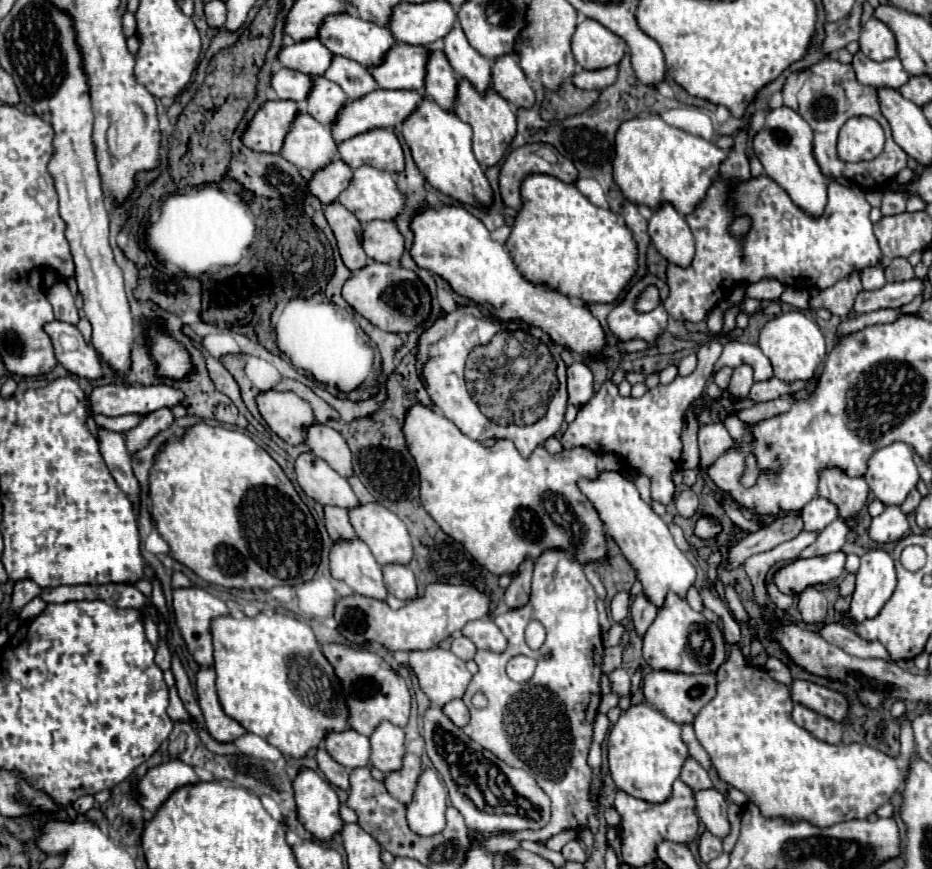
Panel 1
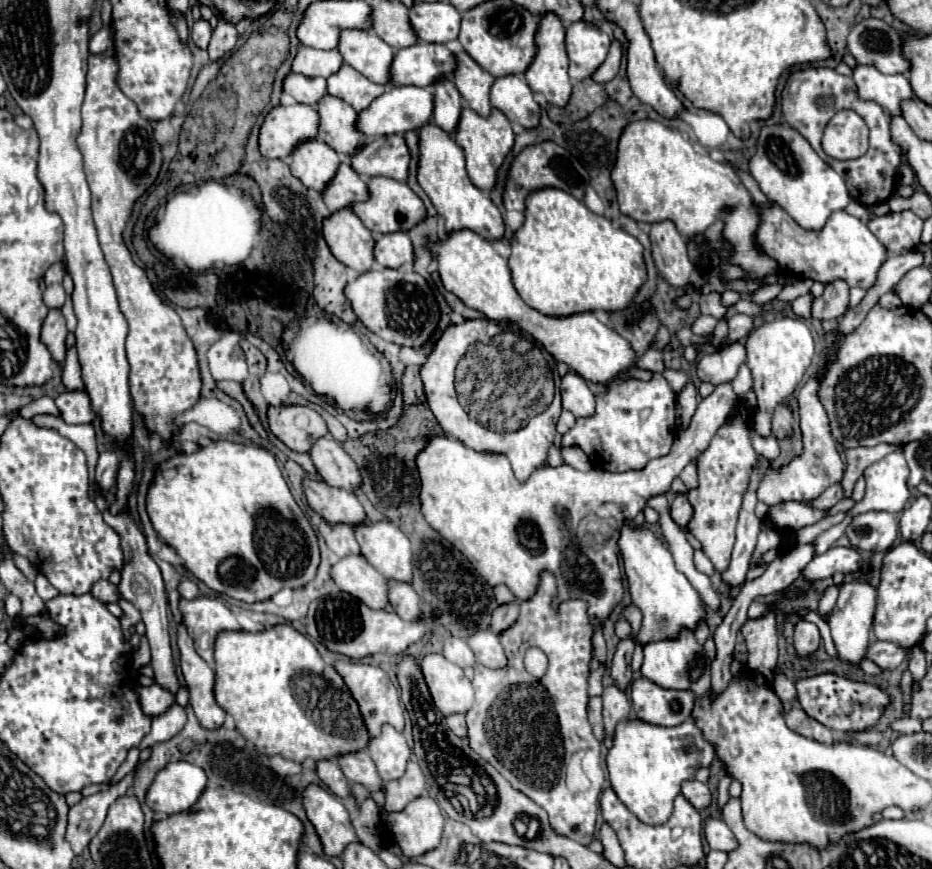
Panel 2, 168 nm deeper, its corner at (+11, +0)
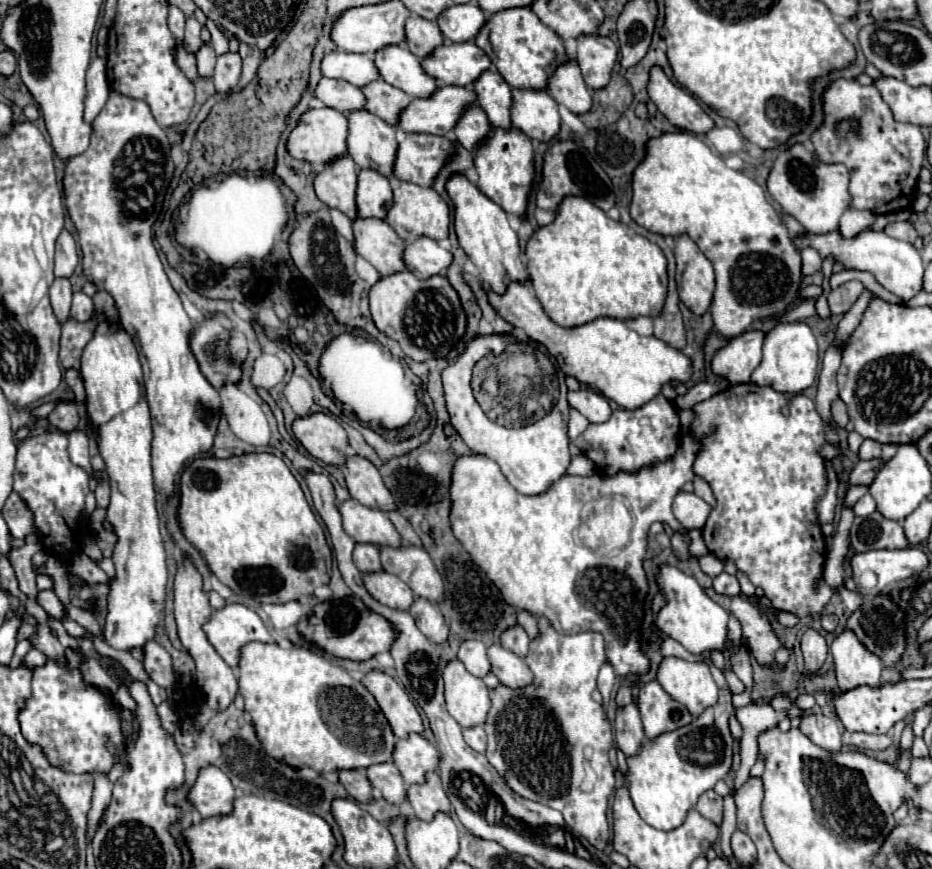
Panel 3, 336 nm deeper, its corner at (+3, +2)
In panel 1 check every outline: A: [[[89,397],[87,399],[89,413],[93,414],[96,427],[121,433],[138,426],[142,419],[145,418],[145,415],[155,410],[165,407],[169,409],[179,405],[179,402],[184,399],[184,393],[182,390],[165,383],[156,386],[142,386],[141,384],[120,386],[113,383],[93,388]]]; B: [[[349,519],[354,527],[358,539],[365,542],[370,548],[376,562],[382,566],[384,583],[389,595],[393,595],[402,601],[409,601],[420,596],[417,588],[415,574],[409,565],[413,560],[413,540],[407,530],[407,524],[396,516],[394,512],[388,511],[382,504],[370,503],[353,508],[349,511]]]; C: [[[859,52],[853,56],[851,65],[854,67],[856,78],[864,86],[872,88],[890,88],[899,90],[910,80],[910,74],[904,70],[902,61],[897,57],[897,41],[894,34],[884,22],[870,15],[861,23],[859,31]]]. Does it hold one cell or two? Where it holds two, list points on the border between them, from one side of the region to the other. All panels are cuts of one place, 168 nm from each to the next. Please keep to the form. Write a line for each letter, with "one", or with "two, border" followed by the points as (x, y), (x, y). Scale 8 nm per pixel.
A: two, border (93, 415), (115, 416), (128, 413), (144, 415)
B: two, border (382, 567), (387, 563), (400, 563), (408, 567)
C: two, border (859, 52), (861, 51), (875, 61), (897, 57)

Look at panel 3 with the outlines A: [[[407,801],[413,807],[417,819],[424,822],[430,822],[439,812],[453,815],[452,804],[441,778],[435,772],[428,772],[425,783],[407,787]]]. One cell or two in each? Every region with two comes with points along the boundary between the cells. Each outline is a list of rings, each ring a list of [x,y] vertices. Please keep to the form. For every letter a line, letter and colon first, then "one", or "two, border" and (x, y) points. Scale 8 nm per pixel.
A: one

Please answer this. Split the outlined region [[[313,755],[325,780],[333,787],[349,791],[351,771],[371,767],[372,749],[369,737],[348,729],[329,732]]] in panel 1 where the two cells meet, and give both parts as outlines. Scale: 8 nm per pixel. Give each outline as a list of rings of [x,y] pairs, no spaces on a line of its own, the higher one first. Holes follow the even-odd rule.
[[[356,730],[345,732],[329,732],[324,747],[328,754],[341,766],[352,771],[355,768],[370,768],[372,749],[369,737]]]
[[[319,745],[319,748],[315,750],[313,755],[319,766],[320,774],[325,777],[325,780],[333,785],[333,787],[349,791],[349,775],[351,774],[351,771],[338,764],[338,762],[328,754],[328,750],[326,750],[324,745]]]

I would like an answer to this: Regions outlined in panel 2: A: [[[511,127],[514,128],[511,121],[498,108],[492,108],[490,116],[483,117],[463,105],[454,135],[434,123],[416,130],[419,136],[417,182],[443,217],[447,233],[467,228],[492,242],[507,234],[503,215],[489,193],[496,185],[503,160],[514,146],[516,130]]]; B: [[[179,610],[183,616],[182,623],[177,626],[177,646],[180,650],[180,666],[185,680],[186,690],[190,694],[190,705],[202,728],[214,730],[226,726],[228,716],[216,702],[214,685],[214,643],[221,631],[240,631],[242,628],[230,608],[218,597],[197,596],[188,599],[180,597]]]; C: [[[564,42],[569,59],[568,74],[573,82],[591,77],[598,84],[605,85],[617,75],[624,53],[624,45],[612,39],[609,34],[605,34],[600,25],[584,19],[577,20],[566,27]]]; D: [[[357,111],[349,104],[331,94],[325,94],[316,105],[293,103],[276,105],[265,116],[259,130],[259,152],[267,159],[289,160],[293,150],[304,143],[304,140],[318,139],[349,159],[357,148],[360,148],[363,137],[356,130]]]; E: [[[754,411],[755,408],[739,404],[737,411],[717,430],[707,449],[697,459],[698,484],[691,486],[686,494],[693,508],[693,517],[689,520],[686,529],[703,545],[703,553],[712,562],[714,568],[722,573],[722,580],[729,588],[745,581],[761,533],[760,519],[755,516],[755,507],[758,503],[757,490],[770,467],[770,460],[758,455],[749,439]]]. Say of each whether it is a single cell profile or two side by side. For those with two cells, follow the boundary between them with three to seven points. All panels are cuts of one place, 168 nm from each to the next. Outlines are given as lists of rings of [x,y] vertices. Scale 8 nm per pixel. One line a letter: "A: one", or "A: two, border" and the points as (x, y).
A: two, border (454, 135), (456, 143), (464, 153), (468, 177), (478, 187), (488, 193)
B: two, border (183, 623), (186, 632), (192, 640), (194, 649), (213, 667)
C: two, border (612, 39), (604, 60), (591, 76)
D: two, border (315, 105), (314, 107), (319, 117), (316, 138)
E: two, border (758, 455), (749, 474), (747, 487), (742, 495), (730, 560), (726, 568), (721, 572)

